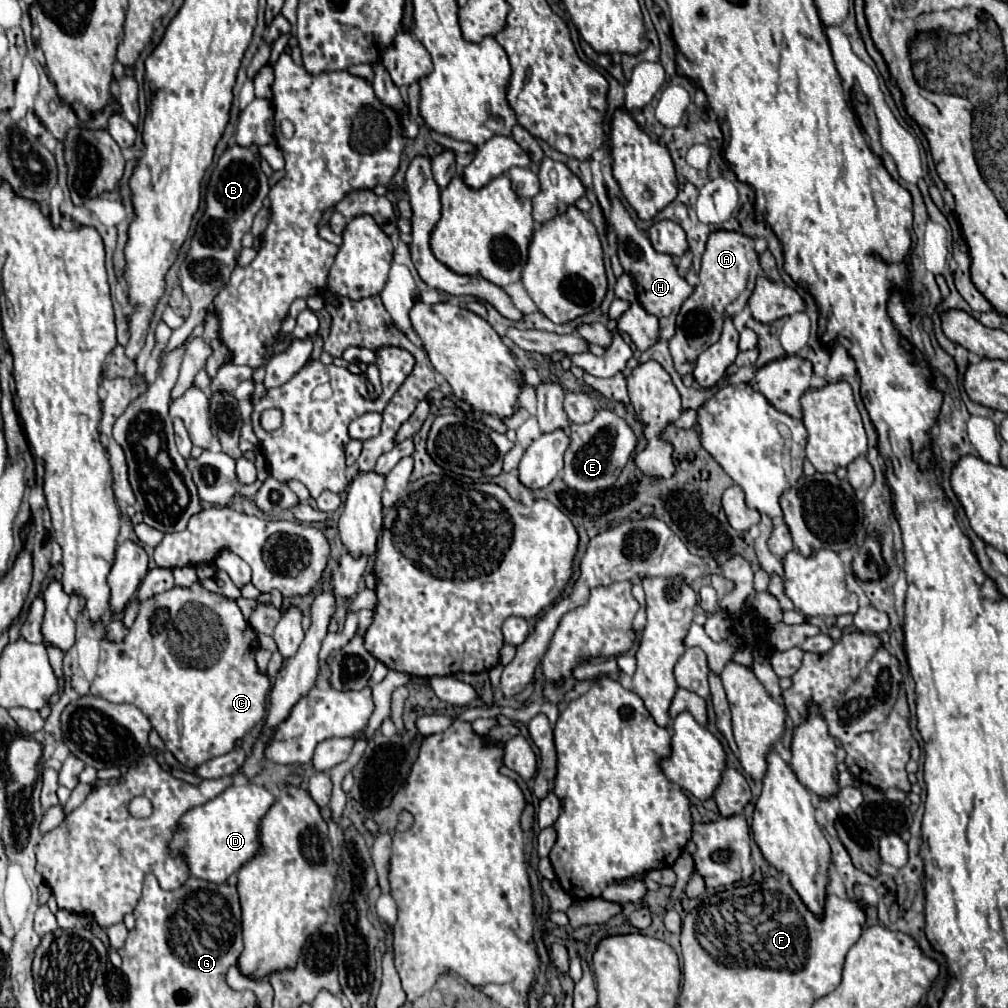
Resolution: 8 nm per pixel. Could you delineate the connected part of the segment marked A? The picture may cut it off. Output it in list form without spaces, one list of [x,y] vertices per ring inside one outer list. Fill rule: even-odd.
[[[715,230],[709,234],[699,270],[701,284],[683,302],[677,316],[677,332],[669,340],[669,350],[679,376],[689,374],[695,368],[695,358],[707,346],[719,340],[725,316],[735,316],[739,310],[743,310],[755,288],[759,268],[759,254],[755,252],[755,240],[751,236],[739,234],[735,230]]]

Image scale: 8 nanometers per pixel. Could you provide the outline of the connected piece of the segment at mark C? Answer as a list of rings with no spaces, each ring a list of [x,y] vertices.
[[[201,580],[187,588],[173,586],[141,604],[123,642],[111,644],[105,638],[101,640],[101,658],[91,694],[109,702],[127,702],[137,706],[159,732],[165,748],[185,768],[197,768],[215,756],[231,752],[237,740],[241,740],[265,716],[271,680],[257,668],[257,650],[257,634],[235,600],[205,590]]]

